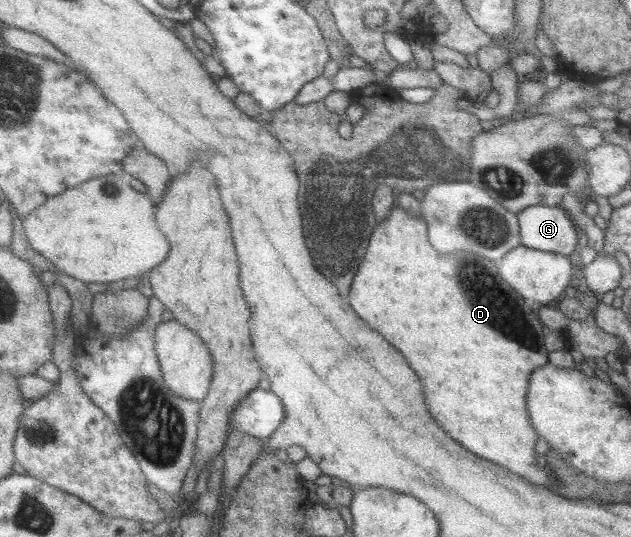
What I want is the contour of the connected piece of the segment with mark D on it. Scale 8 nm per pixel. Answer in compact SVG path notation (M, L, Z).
M392 207L388 214L377 221L377 225L369 236L367 249L364 256L361 258L358 270L352 277L350 290L347 294L348 304L352 306L352 310L376 332L380 332L384 336L384 340L388 344L392 344L410 364L410 368L416 372L422 390L424 390L424 404L428 408L428 414L436 420L436 424L444 430L444 432L453 438L460 446L473 452L480 458L495 462L497 465L503 466L509 470L511 474L516 474L521 478L526 479L534 485L546 487L547 489L554 489L554 482L556 480L550 476L550 472L542 461L534 458L533 446L538 436L535 435L534 429L531 427L530 421L527 417L527 410L525 405L525 394L529 374L535 368L542 366L547 361L547 351L544 347L542 337L543 324L536 318L536 314L524 304L526 302L518 293L514 294L512 288L508 288L508 284L502 282L502 278L496 272L496 266L492 264L487 258L476 256L474 253L468 251L458 251L453 253L439 253L428 242L427 226L422 216L413 217L406 212L402 207Z

